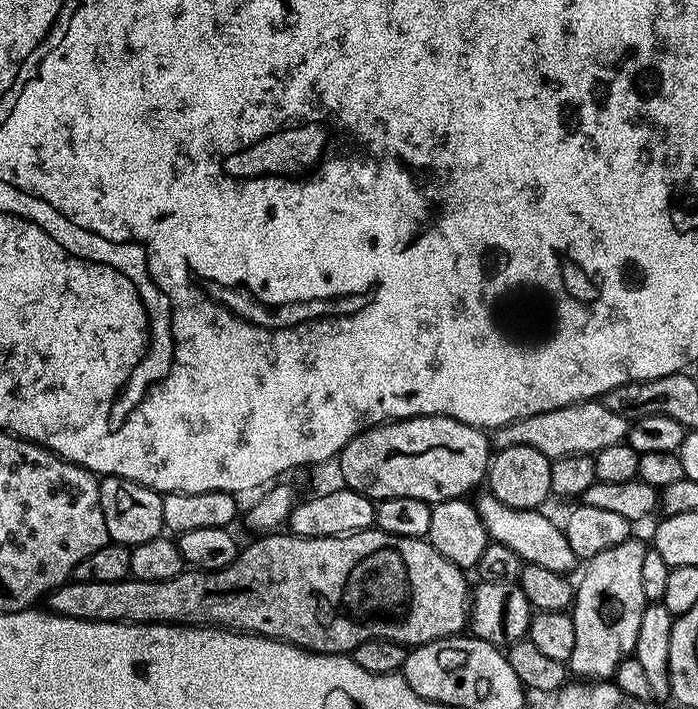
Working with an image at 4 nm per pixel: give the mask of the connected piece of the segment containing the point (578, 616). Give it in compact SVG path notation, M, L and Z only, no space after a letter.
M629 538L618 542L618 546L610 546L610 550L602 550L602 554L594 554L592 560L583 565L584 573L580 576L580 584L575 585L574 599L570 615L574 622L574 654L566 662L566 667L573 677L584 682L608 682L615 677L618 666L629 659L635 650L638 630L642 623L642 614L646 601L642 590L642 562L649 549L637 538Z

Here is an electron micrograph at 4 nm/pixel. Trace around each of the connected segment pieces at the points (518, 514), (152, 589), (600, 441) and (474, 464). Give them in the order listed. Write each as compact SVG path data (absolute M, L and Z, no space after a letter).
M490 494L483 495L477 495L474 503L489 537L495 543L510 546L510 550L514 550L514 554L518 554L524 564L537 564L546 566L546 570L571 573L571 568L578 564L578 557L574 550L570 550L570 542L566 542L566 534L557 521L555 524L550 517L543 516L543 511L534 508L518 510L506 506L506 502L498 502L498 498Z
M277 530L271 534L260 534L253 544L244 544L239 554L226 566L217 572L197 572L185 570L173 580L166 582L146 582L129 578L122 582L65 582L60 587L48 593L46 597L47 611L56 612L66 618L93 620L94 622L114 622L115 624L182 624L185 626L219 626L225 630L239 630L245 634L268 636L272 640L282 640L285 644L297 644L307 652L325 652L326 654L351 654L362 642L371 640L389 640L405 646L415 646L441 640L447 636L459 636L470 624L470 584L465 569L454 566L442 554L434 550L427 539L414 536L395 536L389 532L369 530L366 532L351 532L348 536L331 536L330 538L306 538L293 536Z
M599 399L583 400L570 406L558 406L558 410L546 410L542 414L530 414L510 422L495 429L490 440L497 449L530 446L530 450L538 450L538 454L546 454L553 461L567 456L595 456L606 450L606 446L623 444L628 439L629 427L629 417L614 414L614 410L610 410L610 406Z
M412 416L408 420L389 420L386 424L377 424L375 428L368 428L365 432L358 433L340 452L338 465L340 464L340 476L344 479L341 480L343 487L352 488L358 494L369 496L373 502L389 500L390 498L418 498L422 502L434 505L441 504L447 500L458 500L467 497L477 491L475 488L479 484L481 487L485 483L490 463L490 451L488 452L488 448L490 449L489 437L481 429L470 426L466 422L458 422L449 416Z

